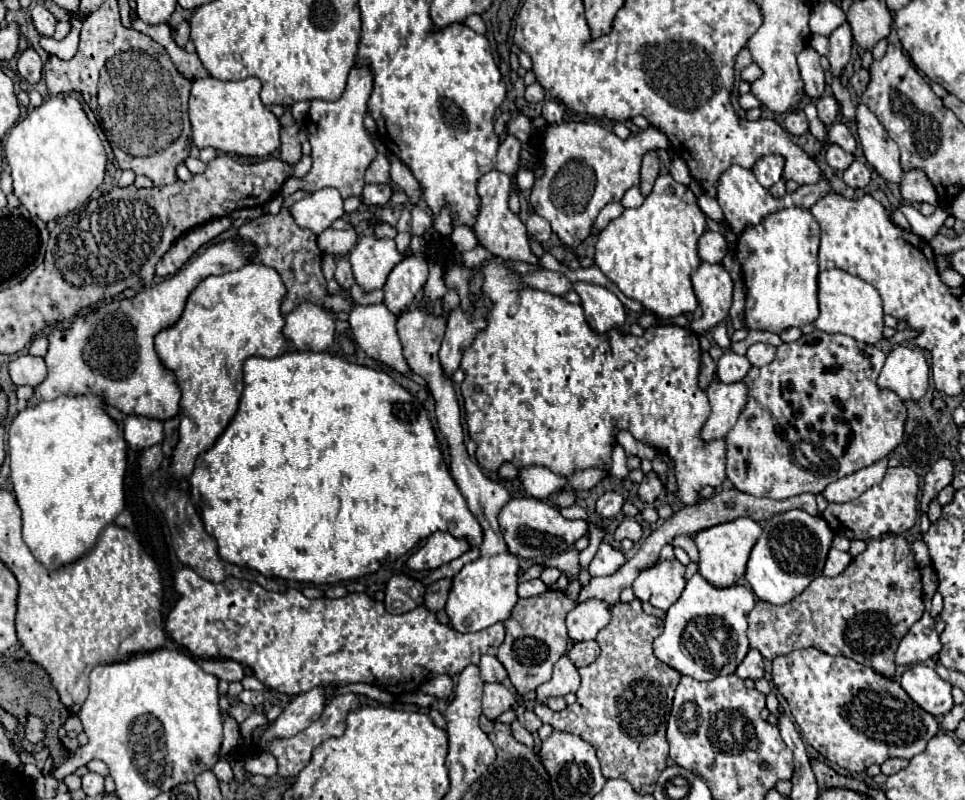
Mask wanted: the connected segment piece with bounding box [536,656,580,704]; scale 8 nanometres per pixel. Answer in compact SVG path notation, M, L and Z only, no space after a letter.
M562 656L556 666L550 682L544 682L536 688L536 702L544 702L548 696L566 696L570 692L576 692L580 688L580 674L576 666L568 660L568 656Z

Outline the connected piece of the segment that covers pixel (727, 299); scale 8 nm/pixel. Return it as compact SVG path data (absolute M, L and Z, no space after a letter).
M702 262L692 272L692 286L704 315L691 320L689 328L701 335L728 316L732 304L732 280L724 266Z

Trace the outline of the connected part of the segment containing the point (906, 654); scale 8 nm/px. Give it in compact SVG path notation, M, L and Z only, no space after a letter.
M926 604L922 618L902 638L898 652L896 652L896 664L906 666L914 662L924 662L932 658L934 654L938 654L940 648L942 648L942 642L938 638L934 620L930 616L930 604Z

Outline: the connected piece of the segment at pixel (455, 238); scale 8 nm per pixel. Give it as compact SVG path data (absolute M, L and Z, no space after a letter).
M466 226L455 228L450 238L454 247L461 252L472 250L478 246L474 233Z

